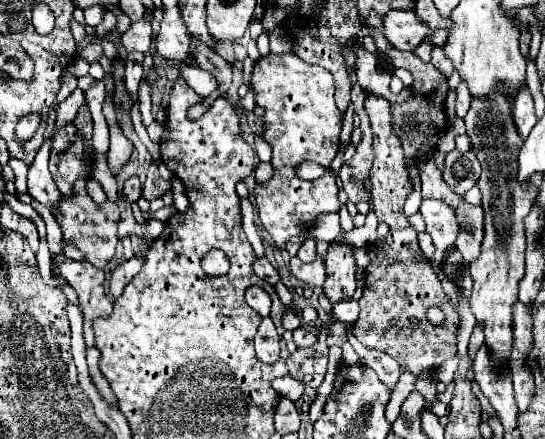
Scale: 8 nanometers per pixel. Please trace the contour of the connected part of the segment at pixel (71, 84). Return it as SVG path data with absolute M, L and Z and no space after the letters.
M66 71L64 77L62 77L62 89L60 89L60 93L58 93L56 105L58 105L60 101L64 101L64 99L74 91L74 89L76 89L76 77L74 77L70 71Z

